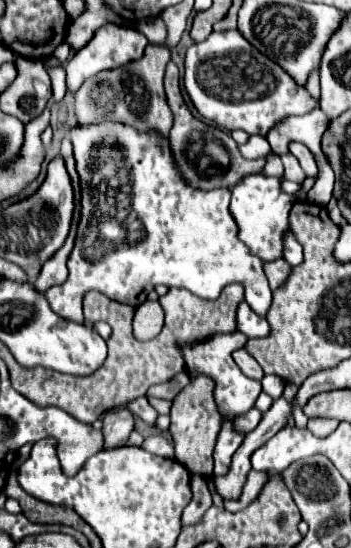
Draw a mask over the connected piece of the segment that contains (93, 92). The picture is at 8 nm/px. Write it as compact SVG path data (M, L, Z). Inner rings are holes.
M149 44L141 60L87 78L83 86L75 92L77 126L111 120L111 122L123 122L127 126L133 126L139 132L155 130L161 138L167 138L173 126L173 116L167 106L165 88L163 88L165 66L169 64L169 60L171 60L171 52L165 46Z

